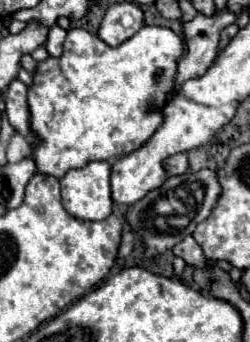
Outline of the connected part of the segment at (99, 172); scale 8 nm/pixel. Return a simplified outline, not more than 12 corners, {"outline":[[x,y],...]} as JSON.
{"outline":[[109,162],[61,178],[63,206],[81,220],[113,212]]}

